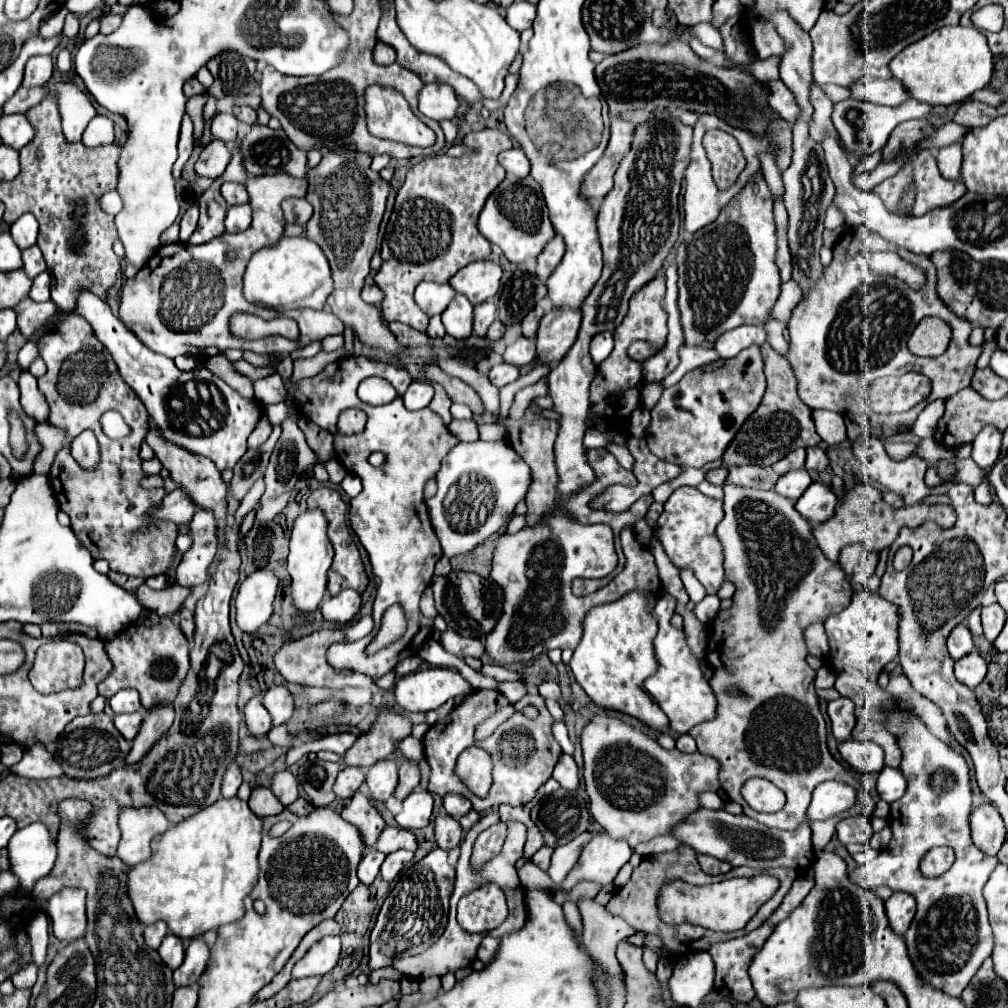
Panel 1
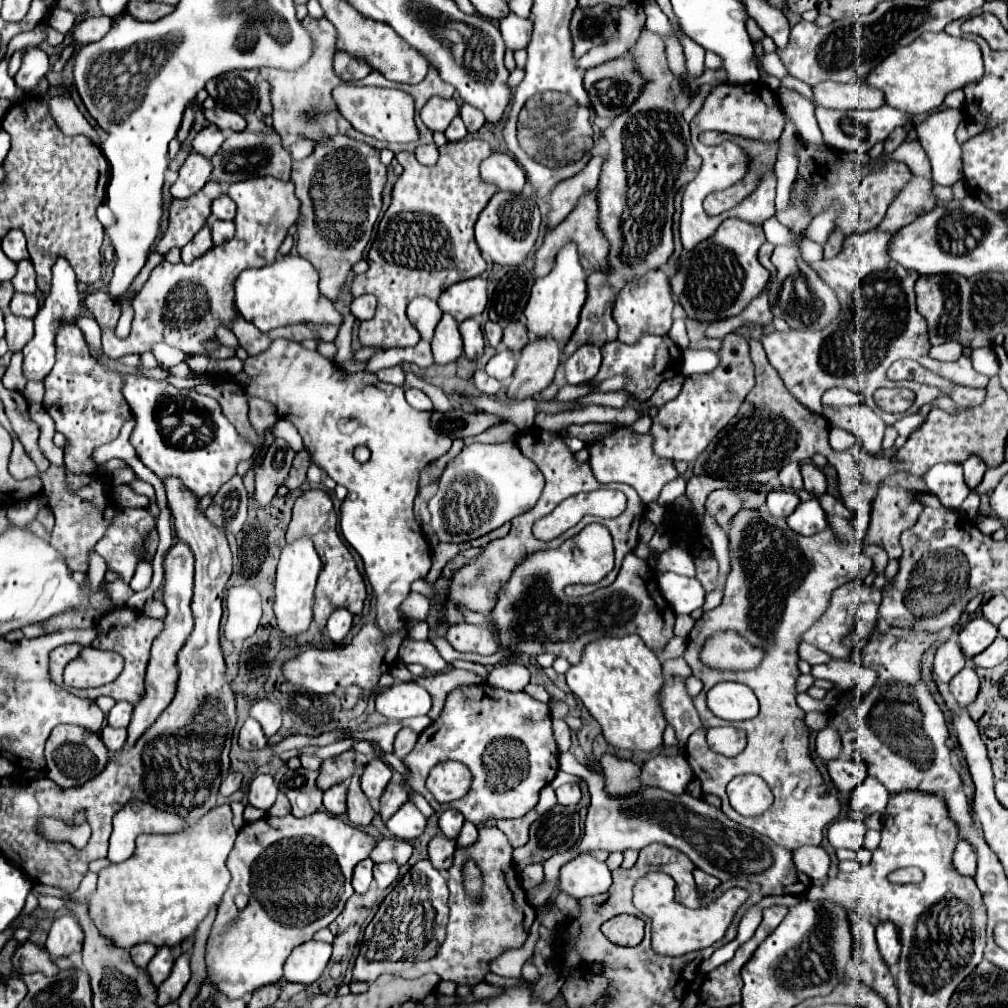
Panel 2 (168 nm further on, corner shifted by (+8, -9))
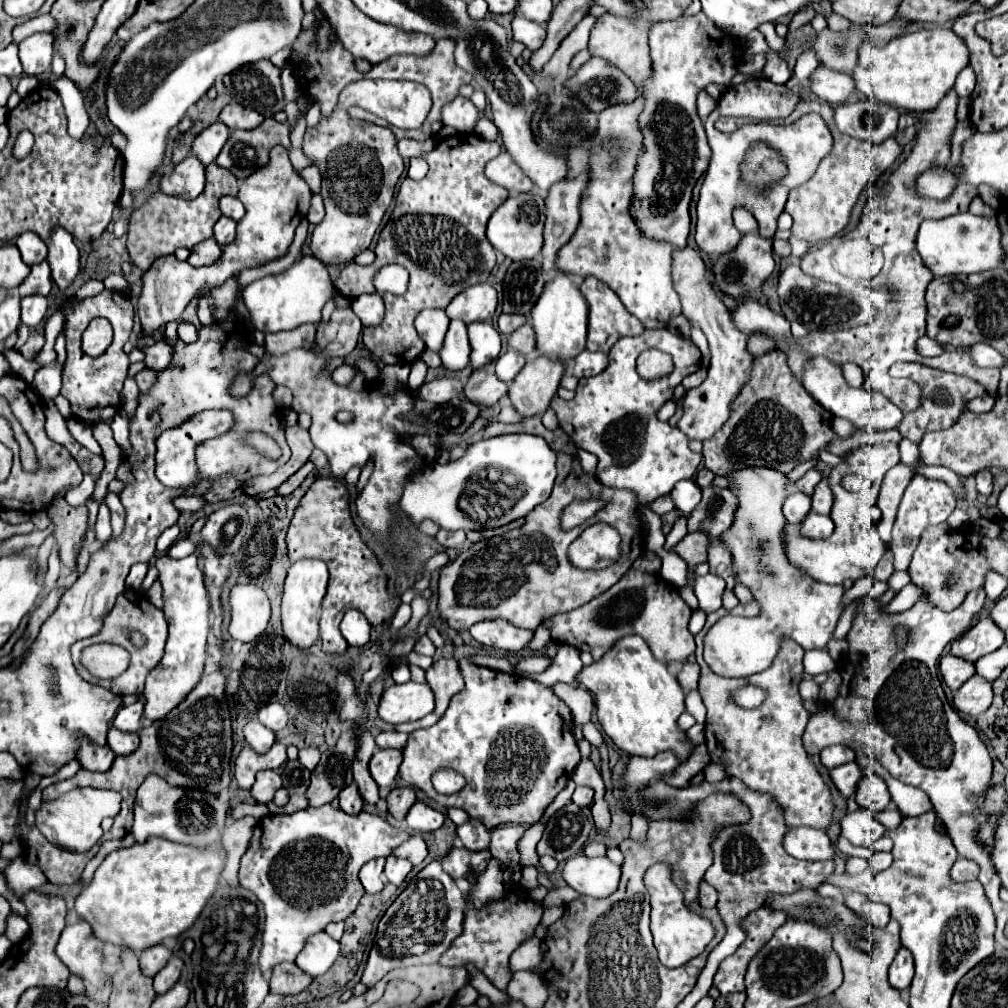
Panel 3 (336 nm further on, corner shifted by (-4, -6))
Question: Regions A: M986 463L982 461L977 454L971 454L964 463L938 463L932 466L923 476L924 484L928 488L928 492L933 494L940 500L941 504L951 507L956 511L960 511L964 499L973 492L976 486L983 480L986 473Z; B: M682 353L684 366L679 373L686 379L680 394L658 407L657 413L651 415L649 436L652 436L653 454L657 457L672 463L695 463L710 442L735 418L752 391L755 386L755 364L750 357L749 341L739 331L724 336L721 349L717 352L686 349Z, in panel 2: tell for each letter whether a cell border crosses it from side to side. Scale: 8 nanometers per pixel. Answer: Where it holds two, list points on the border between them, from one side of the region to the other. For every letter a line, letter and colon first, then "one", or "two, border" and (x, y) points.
A: two, border (961, 464), (963, 479), (972, 489)
B: two, border (717, 352), (718, 363), (711, 370), (692, 373), (685, 377)

